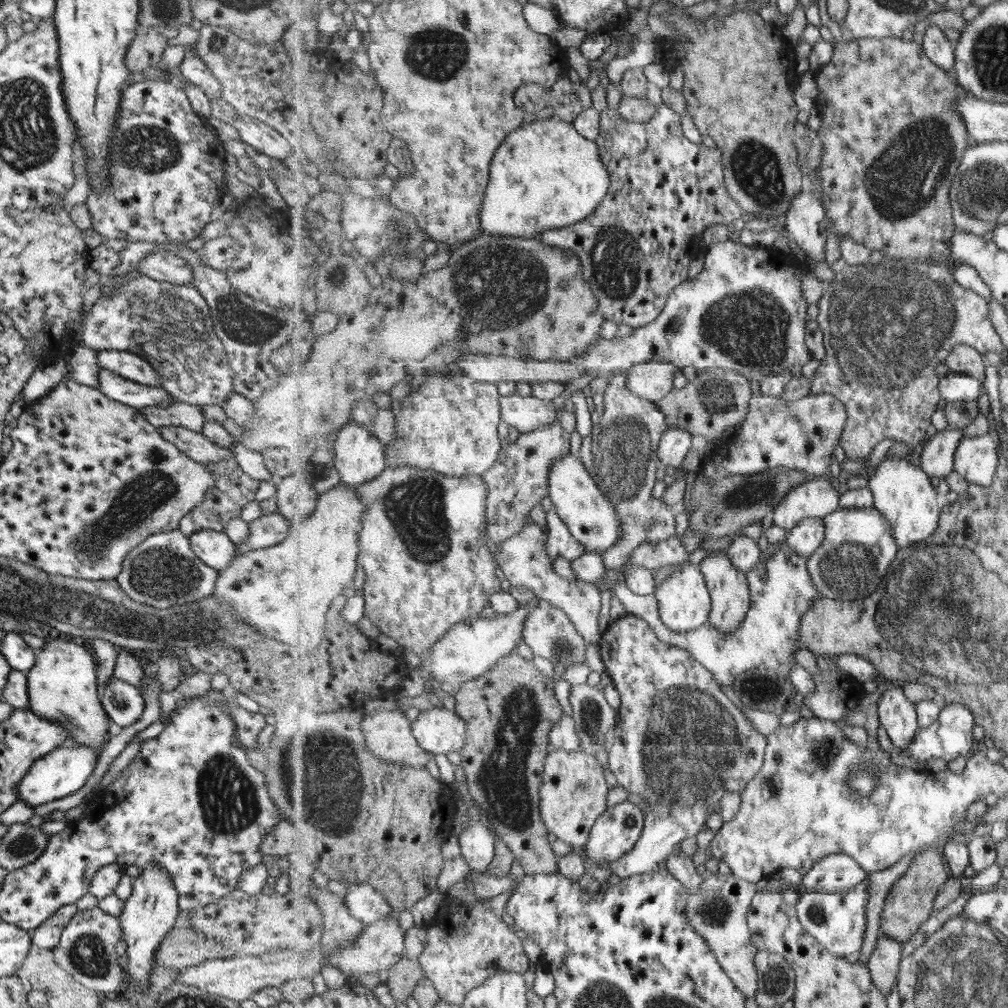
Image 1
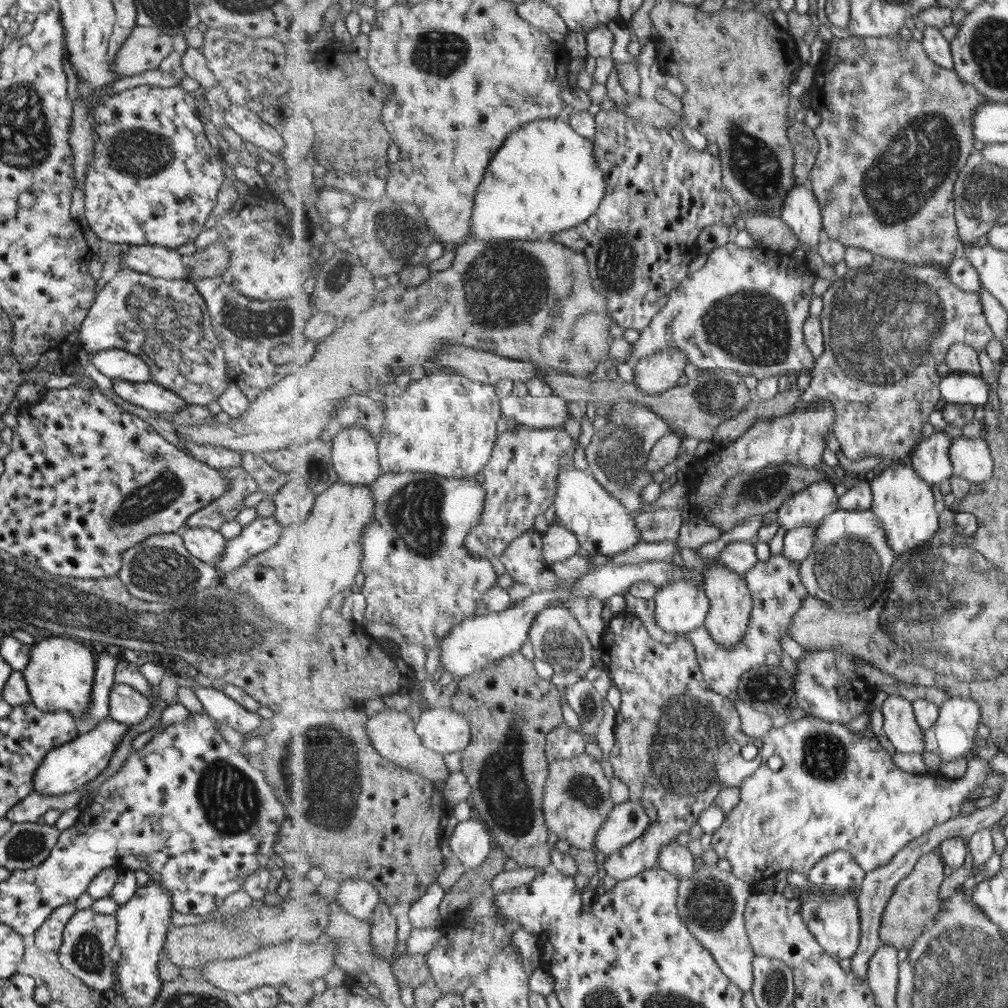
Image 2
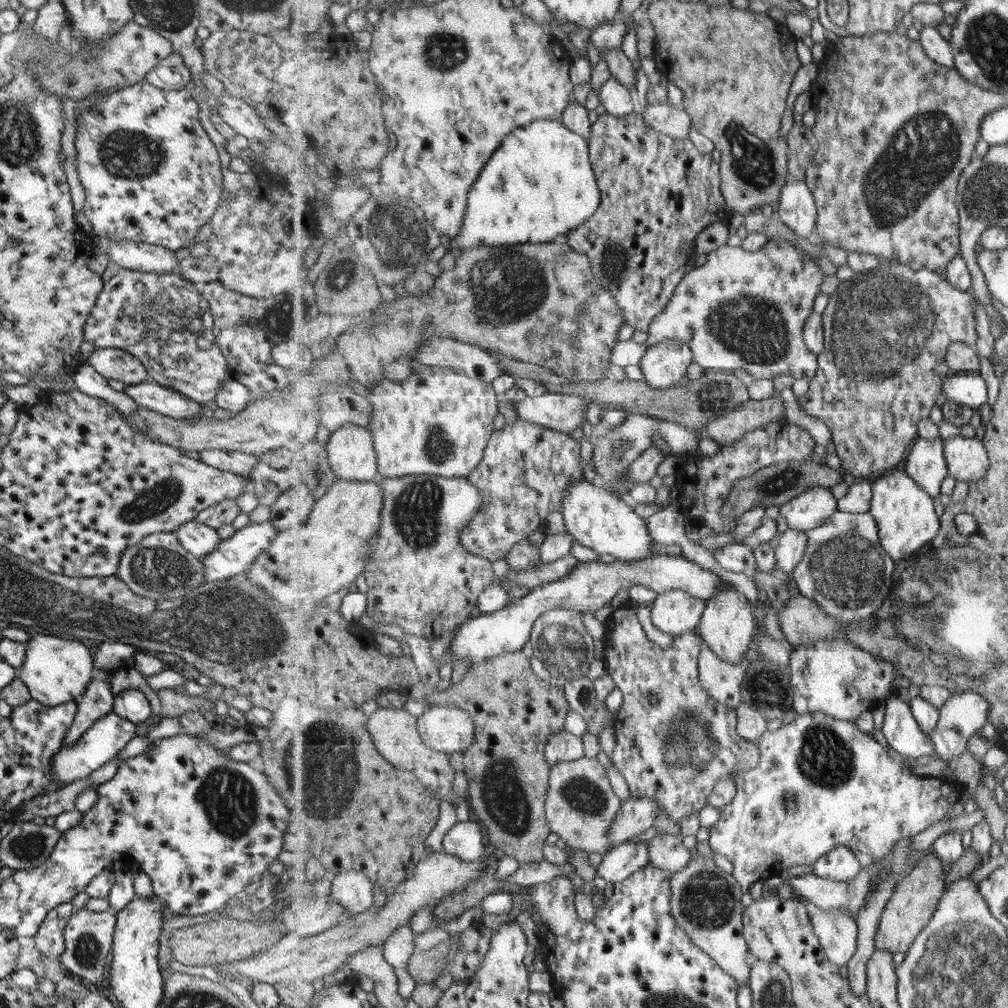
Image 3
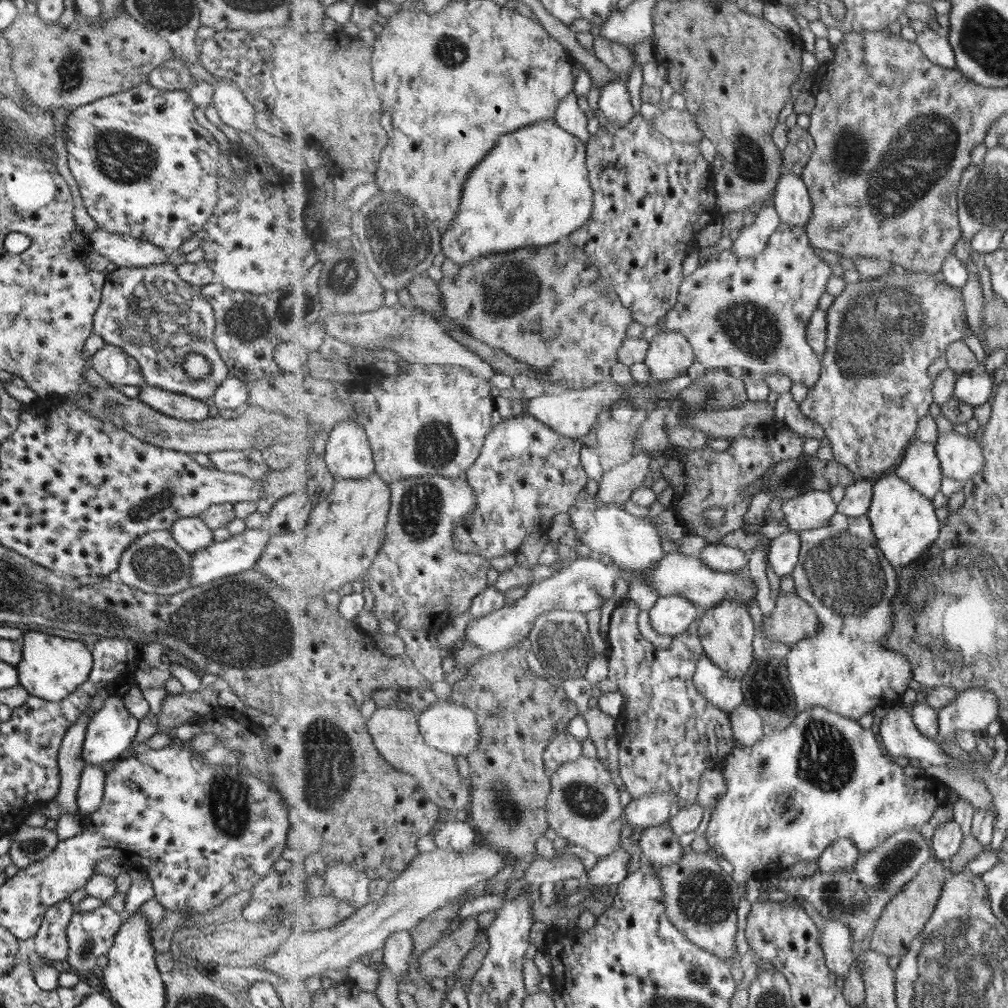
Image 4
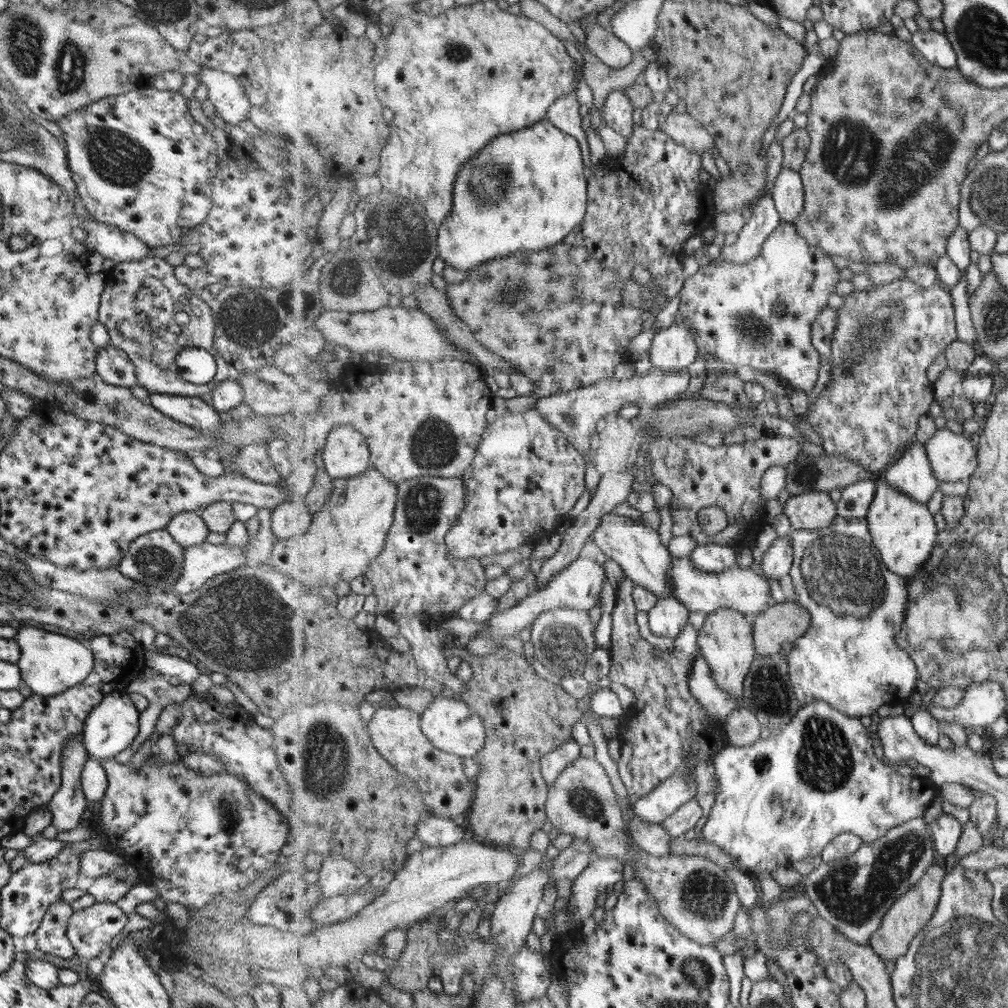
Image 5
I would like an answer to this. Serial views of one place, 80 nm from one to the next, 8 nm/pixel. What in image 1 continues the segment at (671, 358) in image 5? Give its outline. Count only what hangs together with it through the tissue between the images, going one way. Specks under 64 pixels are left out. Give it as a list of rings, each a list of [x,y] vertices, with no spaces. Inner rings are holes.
[[[650,361],[628,372],[626,385],[636,395],[655,403],[672,391],[677,371],[679,368],[671,363]]]

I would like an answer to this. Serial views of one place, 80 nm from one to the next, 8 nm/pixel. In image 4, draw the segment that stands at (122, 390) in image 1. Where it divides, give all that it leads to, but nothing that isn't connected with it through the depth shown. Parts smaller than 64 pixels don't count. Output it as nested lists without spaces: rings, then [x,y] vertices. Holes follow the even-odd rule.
[[[145,384],[138,386],[137,399],[149,408],[179,420],[204,421],[213,415],[201,400]]]

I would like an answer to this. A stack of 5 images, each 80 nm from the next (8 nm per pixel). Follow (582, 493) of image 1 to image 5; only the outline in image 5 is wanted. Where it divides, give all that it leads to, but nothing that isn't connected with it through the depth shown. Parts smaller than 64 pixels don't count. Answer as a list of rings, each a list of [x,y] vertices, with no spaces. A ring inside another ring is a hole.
[[[611,512],[602,516],[601,524],[594,530],[591,537],[605,556],[618,563],[623,573],[636,585],[652,590],[659,599],[675,597],[670,575],[671,552],[663,546],[661,536],[653,528],[645,526],[639,519],[633,520],[629,516]]]

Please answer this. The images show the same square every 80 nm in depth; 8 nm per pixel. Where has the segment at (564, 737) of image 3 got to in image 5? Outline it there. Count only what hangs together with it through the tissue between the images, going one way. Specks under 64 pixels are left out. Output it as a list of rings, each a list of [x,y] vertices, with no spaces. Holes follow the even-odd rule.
[[[569,739],[561,746],[544,754],[542,758],[542,770],[547,786],[551,788],[557,778],[563,773],[567,765],[575,762],[581,756],[581,746],[574,739]]]

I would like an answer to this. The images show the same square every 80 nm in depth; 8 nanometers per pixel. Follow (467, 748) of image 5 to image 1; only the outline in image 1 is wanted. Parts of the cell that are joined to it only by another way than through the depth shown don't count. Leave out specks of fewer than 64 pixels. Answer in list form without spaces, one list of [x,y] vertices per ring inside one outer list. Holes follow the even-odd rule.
[[[433,706],[412,722],[412,733],[428,752],[447,755],[464,748],[467,723],[456,711]]]

